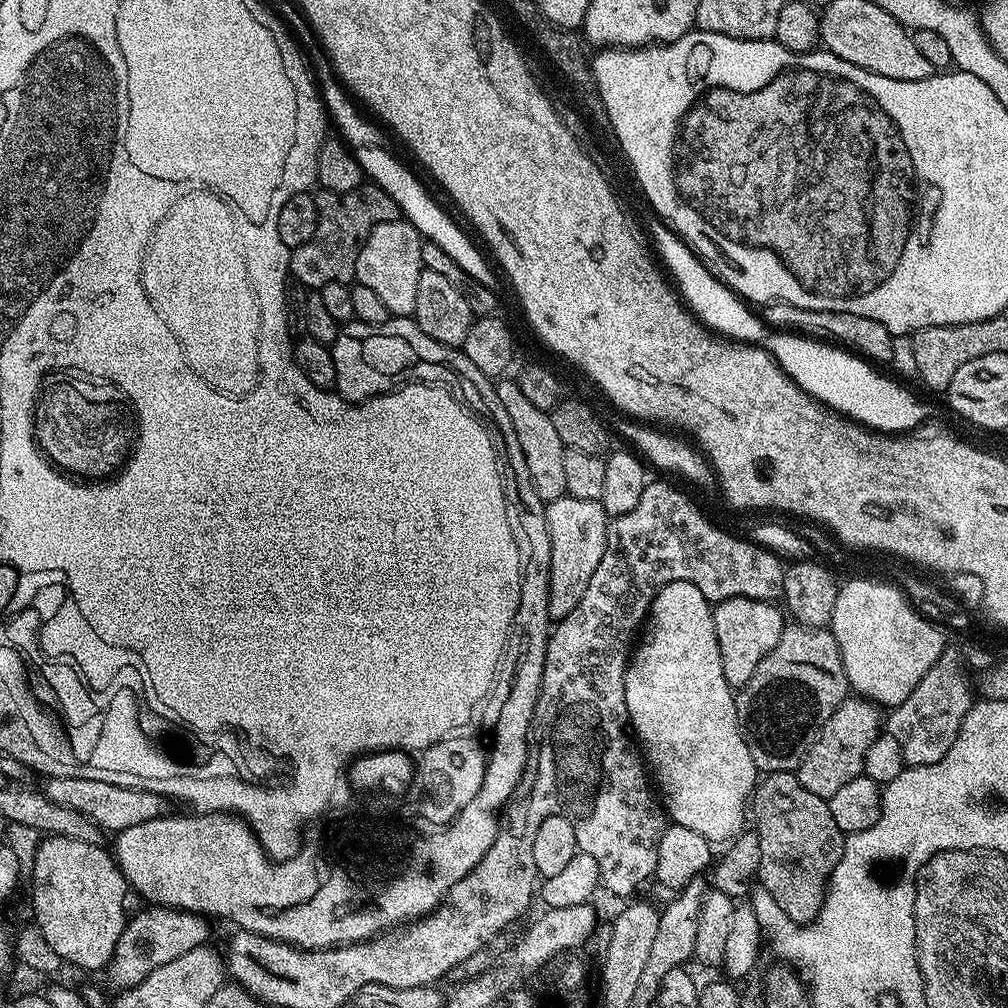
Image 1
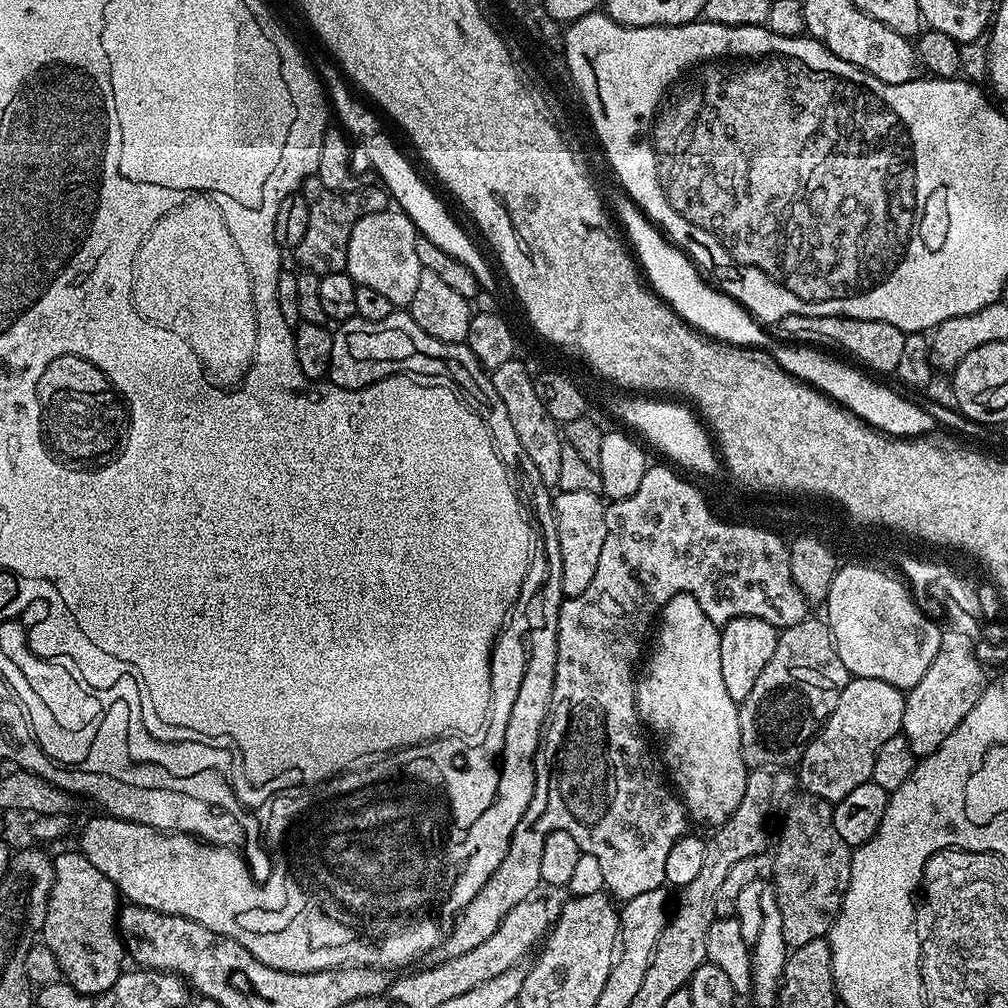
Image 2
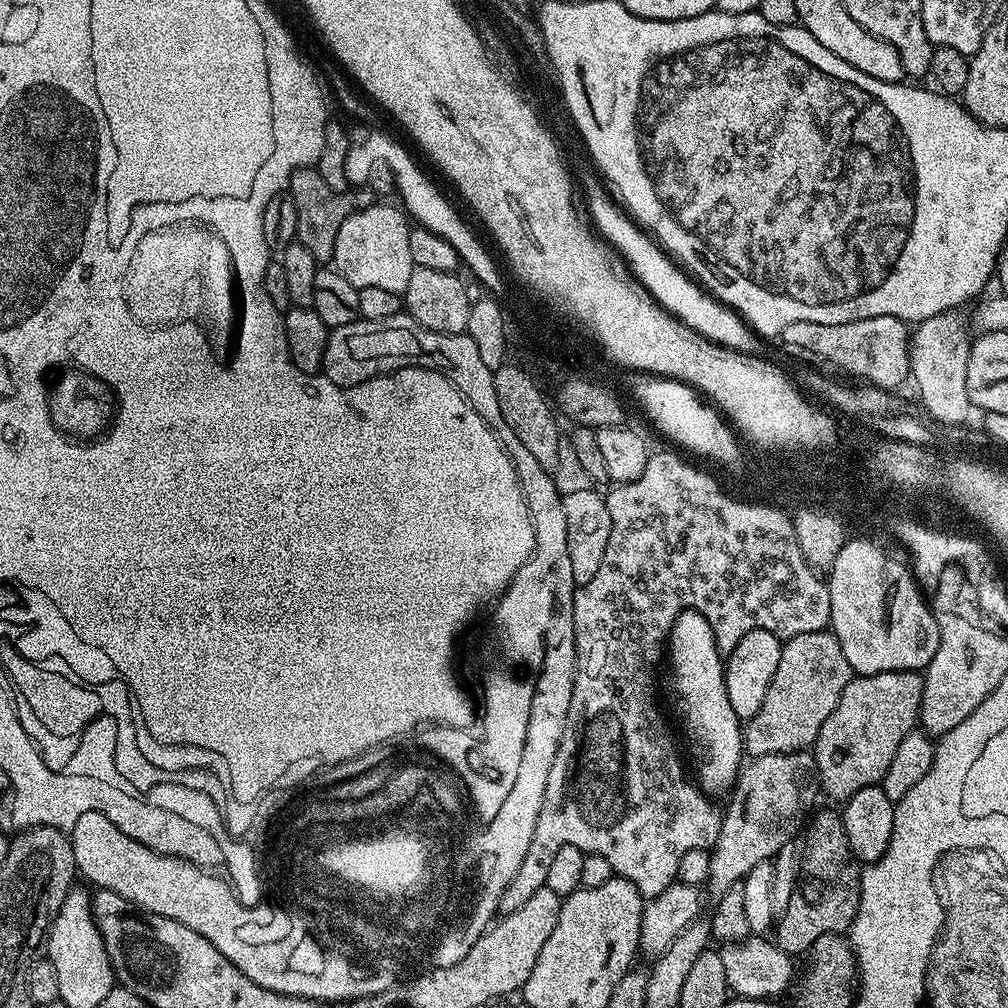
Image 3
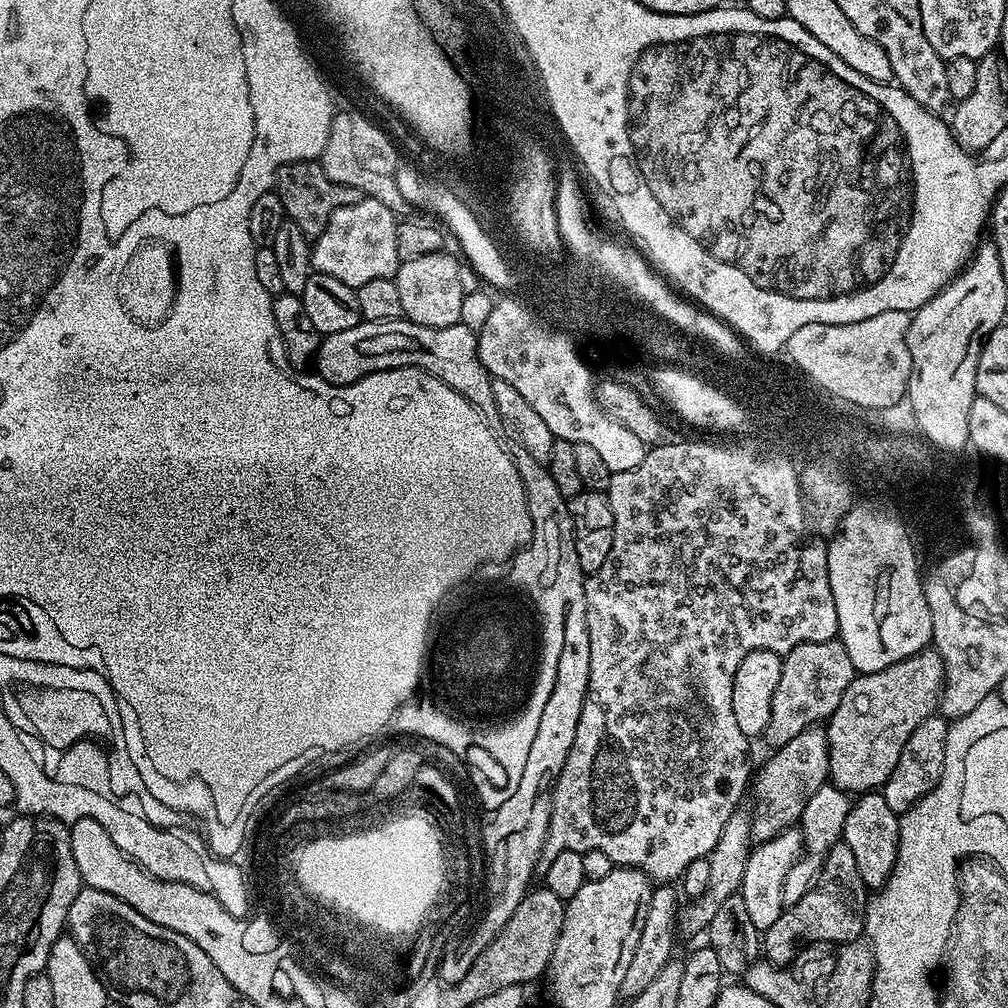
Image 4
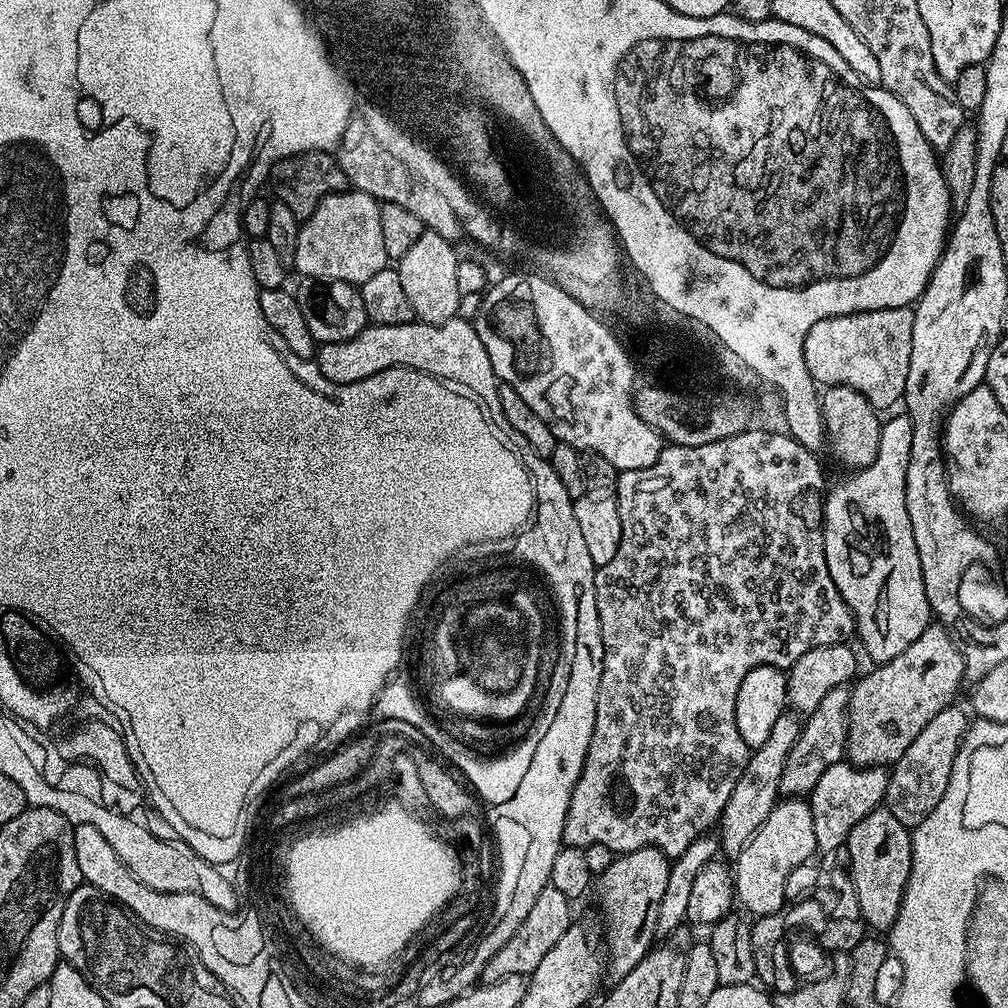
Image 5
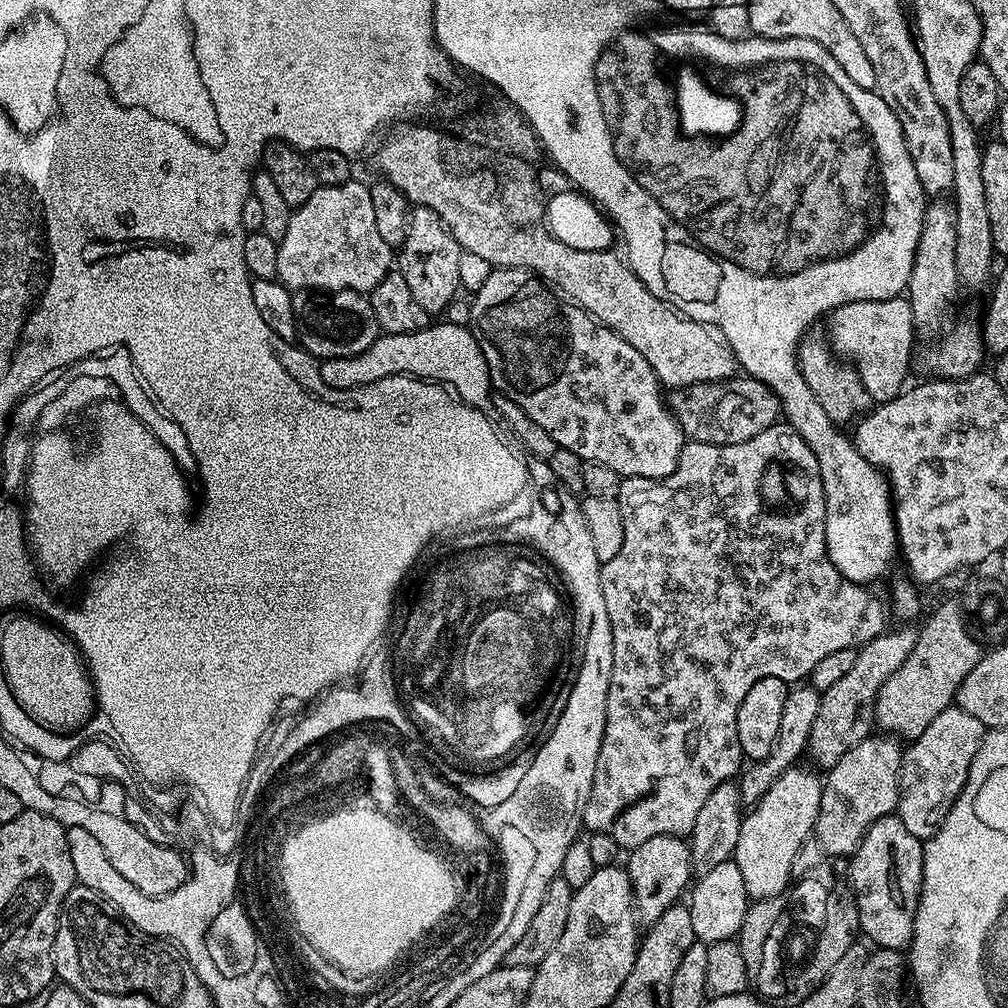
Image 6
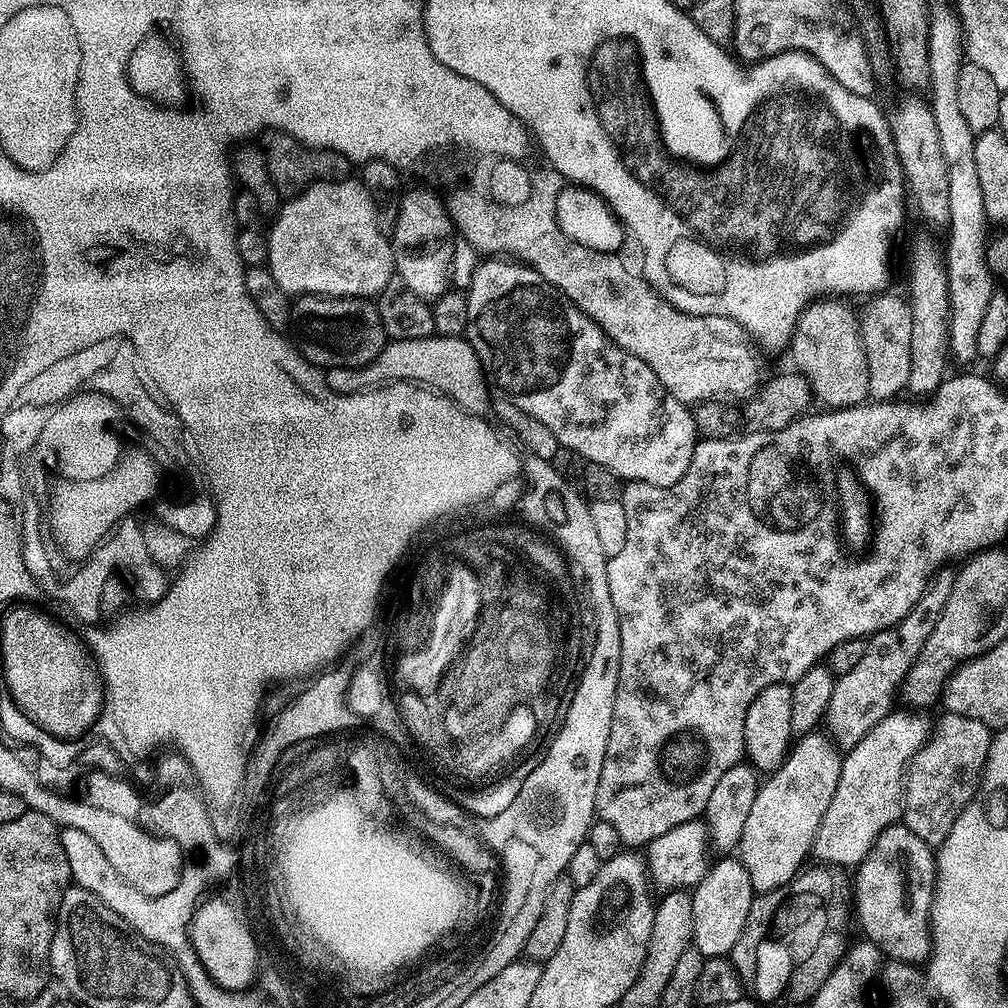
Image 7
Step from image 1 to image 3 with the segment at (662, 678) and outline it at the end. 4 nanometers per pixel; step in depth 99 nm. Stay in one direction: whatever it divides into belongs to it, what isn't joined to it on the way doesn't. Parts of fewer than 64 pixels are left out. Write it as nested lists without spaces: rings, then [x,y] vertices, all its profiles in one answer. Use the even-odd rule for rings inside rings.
[[[689,610],[678,614],[666,641],[666,652],[670,660],[672,656],[672,684],[680,699],[684,728],[689,738],[696,743],[696,756],[700,759],[695,779],[705,793],[727,793],[740,774],[740,756],[745,755],[744,737],[742,721],[730,707],[730,698],[726,698],[725,661],[716,644],[714,630],[710,630],[710,622],[706,622],[700,612]]]

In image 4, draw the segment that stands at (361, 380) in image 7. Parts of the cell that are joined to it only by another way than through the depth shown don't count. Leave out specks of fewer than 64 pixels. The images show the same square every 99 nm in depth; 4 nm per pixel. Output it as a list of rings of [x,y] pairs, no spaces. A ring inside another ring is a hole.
[[[403,318],[386,322],[361,319],[358,326],[350,326],[350,330],[338,330],[338,334],[330,334],[321,339],[320,349],[316,351],[314,372],[331,384],[353,384],[363,376],[382,370],[420,368],[423,372],[440,377],[442,382],[458,390],[458,394],[479,408],[485,420],[496,422],[500,415],[494,402],[493,377],[482,366],[476,338],[477,333],[462,323],[445,328],[431,328],[418,326]]]

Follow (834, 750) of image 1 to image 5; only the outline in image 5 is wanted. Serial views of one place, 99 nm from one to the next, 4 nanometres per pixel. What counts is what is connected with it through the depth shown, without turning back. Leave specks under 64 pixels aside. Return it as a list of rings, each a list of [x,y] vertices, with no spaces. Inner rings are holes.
[[[936,622],[922,630],[918,642],[906,646],[898,658],[876,664],[873,669],[851,685],[848,697],[846,756],[858,768],[895,764],[934,714],[953,707],[952,699],[959,694],[960,684],[965,683],[960,646],[952,639],[949,629]]]

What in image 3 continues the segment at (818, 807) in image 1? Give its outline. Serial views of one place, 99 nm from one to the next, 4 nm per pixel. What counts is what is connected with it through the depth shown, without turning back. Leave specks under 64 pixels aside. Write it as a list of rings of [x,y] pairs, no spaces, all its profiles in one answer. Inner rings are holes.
[[[818,812],[812,837],[802,848],[800,879],[794,894],[790,894],[790,906],[786,906],[786,914],[778,917],[774,924],[775,944],[793,958],[799,957],[799,952],[807,953],[822,934],[847,933],[858,914],[860,872],[846,838],[841,813]]]

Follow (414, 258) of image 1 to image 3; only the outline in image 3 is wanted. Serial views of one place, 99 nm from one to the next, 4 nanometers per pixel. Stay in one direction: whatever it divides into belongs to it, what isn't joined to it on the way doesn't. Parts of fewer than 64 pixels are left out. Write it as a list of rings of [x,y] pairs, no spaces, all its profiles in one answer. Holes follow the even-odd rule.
[[[383,202],[374,203],[368,208],[363,208],[361,212],[350,214],[350,218],[346,218],[346,222],[342,222],[342,226],[338,229],[331,263],[335,271],[340,272],[342,278],[346,278],[346,282],[350,282],[355,288],[378,286],[382,290],[403,294],[406,286],[410,286],[410,274],[414,267],[410,258],[410,220],[396,204],[395,206]]]

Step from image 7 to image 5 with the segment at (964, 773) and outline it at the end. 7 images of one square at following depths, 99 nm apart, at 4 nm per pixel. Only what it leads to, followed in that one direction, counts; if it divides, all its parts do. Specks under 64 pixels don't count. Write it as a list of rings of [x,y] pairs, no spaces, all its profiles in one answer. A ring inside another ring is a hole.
[[[953,706],[934,714],[934,718],[922,726],[918,738],[906,746],[906,754],[891,765],[883,807],[910,830],[918,827],[922,818],[938,806],[942,794],[946,794],[946,786],[950,786],[950,770],[954,770],[954,758],[970,723],[969,713],[965,712],[959,706]]]

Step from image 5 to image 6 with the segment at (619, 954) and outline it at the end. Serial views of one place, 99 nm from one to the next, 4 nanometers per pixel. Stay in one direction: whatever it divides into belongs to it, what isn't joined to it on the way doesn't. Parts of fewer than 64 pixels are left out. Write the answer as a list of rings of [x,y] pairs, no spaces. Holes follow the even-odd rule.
[[[655,836],[650,838],[650,842],[642,842],[642,846],[627,853],[626,871],[632,883],[636,918],[641,925],[647,926],[658,922],[664,911],[683,897],[680,895],[683,894],[684,887],[685,892],[689,887],[694,873],[688,846],[689,841],[678,836]]]

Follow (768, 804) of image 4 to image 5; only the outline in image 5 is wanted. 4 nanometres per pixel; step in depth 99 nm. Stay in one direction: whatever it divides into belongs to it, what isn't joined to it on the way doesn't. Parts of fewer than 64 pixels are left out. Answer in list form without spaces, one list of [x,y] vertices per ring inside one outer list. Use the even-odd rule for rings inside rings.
[[[841,686],[830,690],[814,710],[807,713],[803,721],[798,742],[790,750],[786,758],[786,766],[782,769],[780,796],[784,798],[804,798],[818,786],[818,778],[830,770],[830,766],[841,763],[845,759],[848,747],[848,697],[847,687]]]

